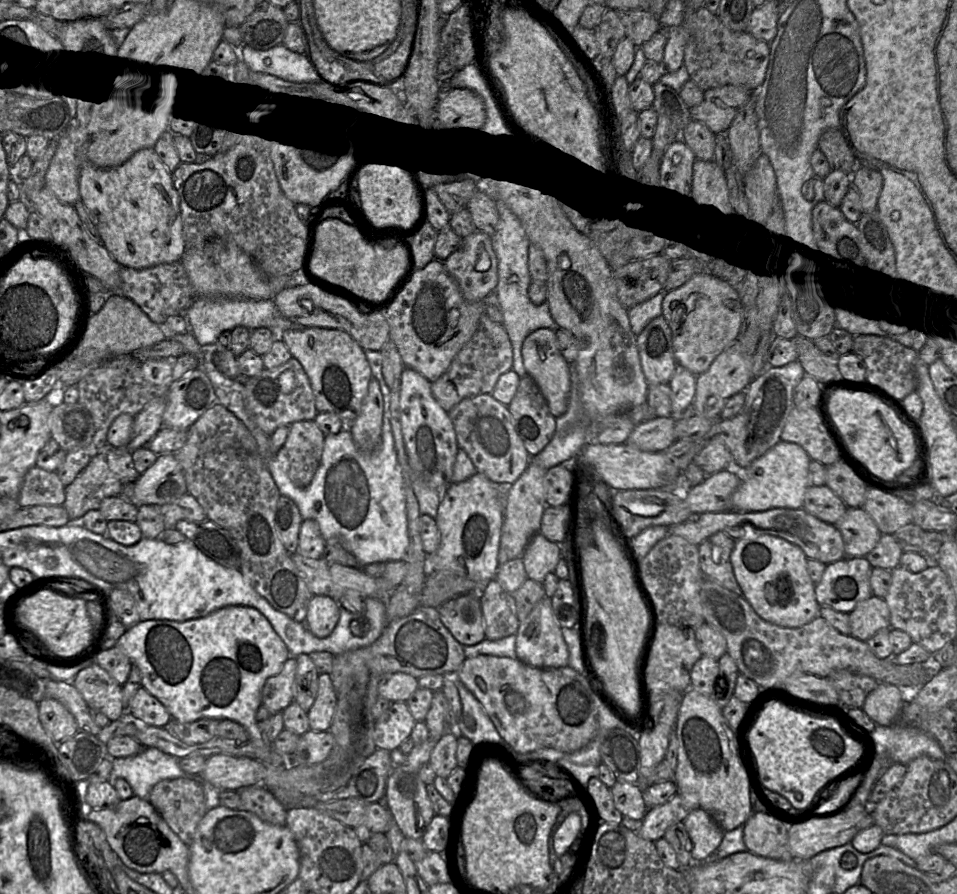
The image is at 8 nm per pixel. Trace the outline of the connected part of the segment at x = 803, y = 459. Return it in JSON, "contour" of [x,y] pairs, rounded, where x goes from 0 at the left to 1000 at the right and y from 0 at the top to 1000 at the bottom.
{"contour":[[[815,492],[799,508],[789,513],[774,530],[774,539],[764,556],[764,570],[771,573],[799,572],[808,568],[833,569],[839,567],[840,553],[845,544],[847,512],[834,497]]]}

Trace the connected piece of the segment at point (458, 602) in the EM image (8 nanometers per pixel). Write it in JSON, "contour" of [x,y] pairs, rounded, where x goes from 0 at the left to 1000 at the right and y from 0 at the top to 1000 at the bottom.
{"contour":[[[501,663],[472,669],[458,683],[462,697],[482,721],[496,721],[508,715]]]}

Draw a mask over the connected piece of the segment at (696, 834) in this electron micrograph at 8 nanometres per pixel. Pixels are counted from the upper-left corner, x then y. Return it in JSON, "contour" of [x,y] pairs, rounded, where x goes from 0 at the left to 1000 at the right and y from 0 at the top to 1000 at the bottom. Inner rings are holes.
{"contour":[[[734,904],[722,907],[714,917],[722,941],[723,963],[735,964],[743,959],[754,942],[757,930]]]}

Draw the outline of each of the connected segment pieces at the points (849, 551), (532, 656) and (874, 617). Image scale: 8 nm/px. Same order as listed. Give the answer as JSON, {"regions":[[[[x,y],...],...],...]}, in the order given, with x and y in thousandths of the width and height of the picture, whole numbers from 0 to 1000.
{"regions":[[[[885,567],[883,575],[871,587],[879,595],[884,623],[904,623],[916,610],[922,597],[901,567]]],[[[576,668],[565,670],[553,688],[543,696],[539,708],[539,736],[546,742],[565,748],[586,747],[595,744],[595,728],[587,702],[577,681]]],[[[914,666],[897,673],[887,686],[889,710],[906,717],[922,704],[930,701],[930,682],[924,669]]]]}

